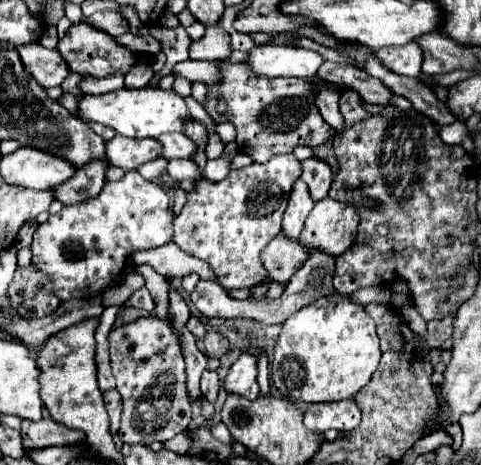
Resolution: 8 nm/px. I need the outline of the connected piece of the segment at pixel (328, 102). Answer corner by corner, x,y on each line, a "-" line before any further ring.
320,89
316,93
316,101
314,101
318,105
324,121
334,127
336,135
340,135
344,131
344,117
338,111
338,99
340,99
340,93
334,93
334,89

